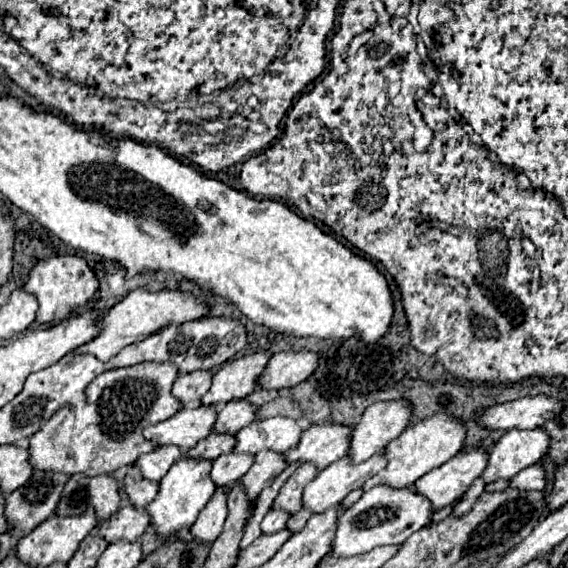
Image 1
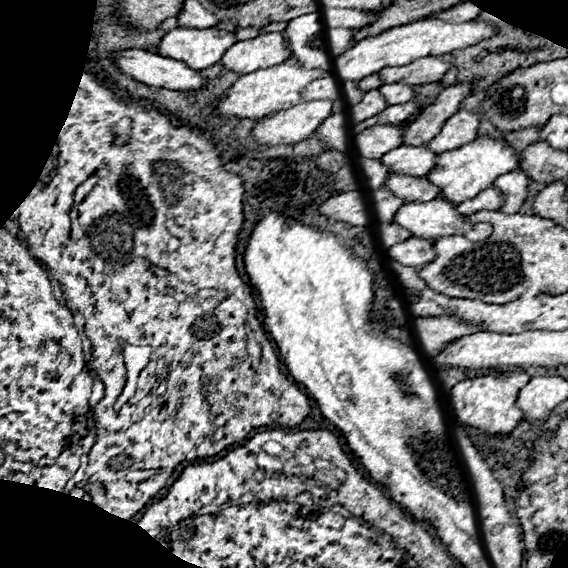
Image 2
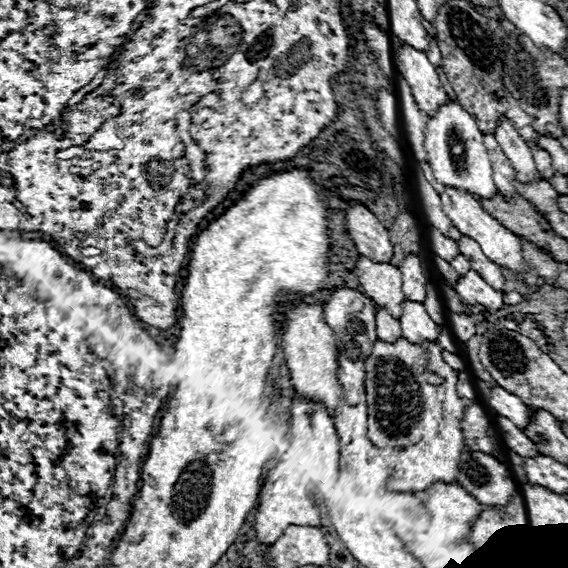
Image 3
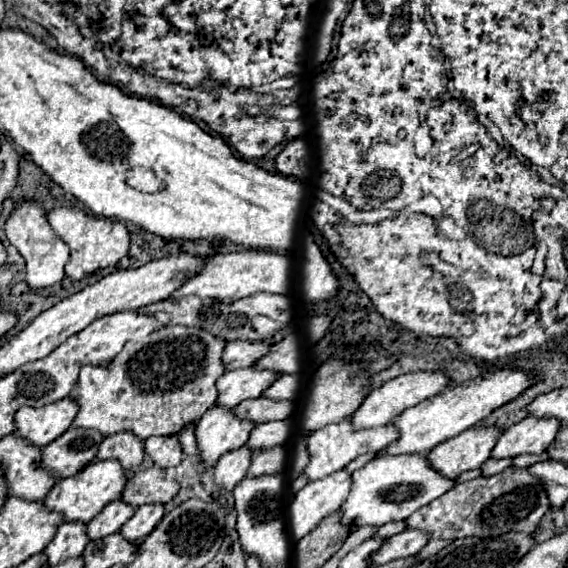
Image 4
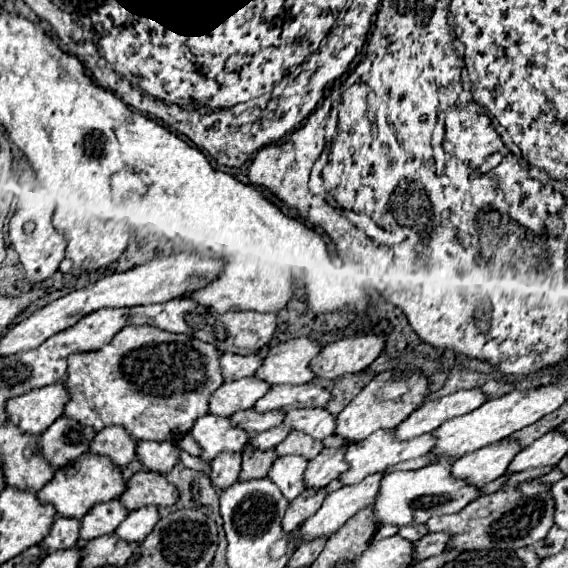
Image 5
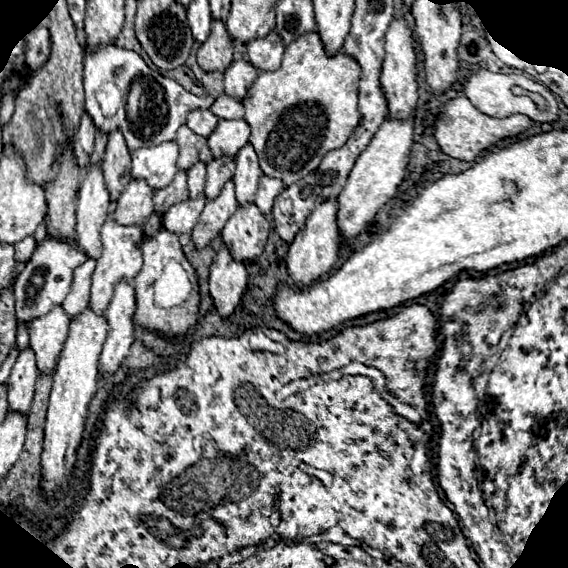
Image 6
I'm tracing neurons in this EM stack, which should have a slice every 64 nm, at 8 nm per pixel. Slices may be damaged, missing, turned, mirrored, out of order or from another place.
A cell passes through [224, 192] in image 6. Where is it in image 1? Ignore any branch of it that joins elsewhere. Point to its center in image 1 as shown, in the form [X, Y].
[238, 413]

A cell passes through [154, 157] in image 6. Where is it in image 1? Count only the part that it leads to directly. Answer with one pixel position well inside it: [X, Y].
[276, 519]

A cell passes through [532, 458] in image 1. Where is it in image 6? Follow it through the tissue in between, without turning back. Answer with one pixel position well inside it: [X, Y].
[20, 381]

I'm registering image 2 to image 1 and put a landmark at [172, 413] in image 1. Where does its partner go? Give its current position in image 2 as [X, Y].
[452, 238]

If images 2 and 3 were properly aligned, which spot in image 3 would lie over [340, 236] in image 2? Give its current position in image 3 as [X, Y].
[343, 246]

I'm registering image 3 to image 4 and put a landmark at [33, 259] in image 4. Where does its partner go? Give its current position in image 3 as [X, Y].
[299, 559]

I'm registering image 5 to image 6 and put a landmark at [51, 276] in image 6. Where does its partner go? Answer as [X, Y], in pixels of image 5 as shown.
[431, 491]

